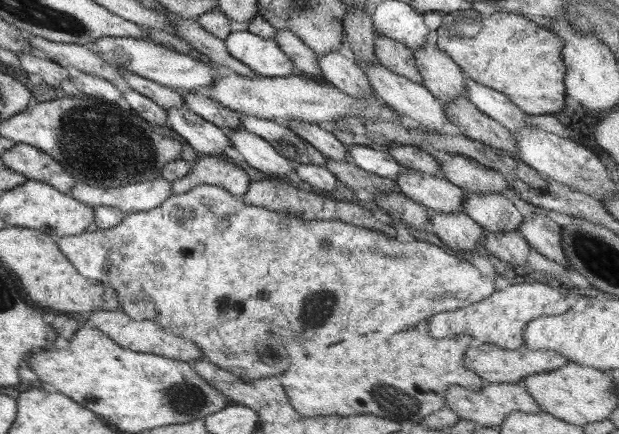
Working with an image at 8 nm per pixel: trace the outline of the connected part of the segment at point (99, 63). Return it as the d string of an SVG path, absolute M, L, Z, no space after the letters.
M27 33L28 45L31 53L35 56L47 58L55 63L67 67L77 68L79 72L85 72L99 76L112 84L118 81L123 75L114 66L109 65L105 60L98 57L91 49L83 45L71 43L56 43L44 37Z

